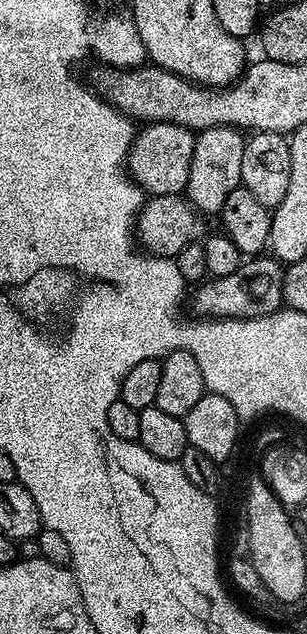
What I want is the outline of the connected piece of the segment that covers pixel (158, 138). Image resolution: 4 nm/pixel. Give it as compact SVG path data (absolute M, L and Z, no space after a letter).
M150 122L136 131L129 149L127 169L130 178L145 191L146 195L167 196L181 194L191 173L191 155L195 153L194 131L179 124Z

